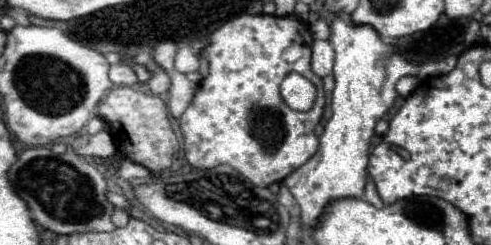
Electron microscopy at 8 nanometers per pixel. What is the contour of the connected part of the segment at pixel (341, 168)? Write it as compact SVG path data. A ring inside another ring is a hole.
M343 16L333 18L329 40L331 40L333 50L335 50L335 66L333 66L335 90L333 90L333 96L331 96L333 116L325 124L325 130L319 138L319 150L315 152L315 156L285 178L285 184L289 186L289 190L295 196L297 204L301 206L301 222L303 222L305 228L311 228L311 226L317 224L323 208L331 200L335 200L335 198L361 198L363 196L365 182L367 182L369 146L371 146L371 138L375 134L375 124L393 106L393 102L397 98L397 92L395 92L397 80L407 76L407 74L421 74L421 78L449 74L455 68L455 62L457 62L455 56L447 56L439 62L425 62L425 66L417 66L415 62L405 62L405 58L401 54L397 54L397 48L393 44L383 42L373 26L369 26L369 24L351 24Z

